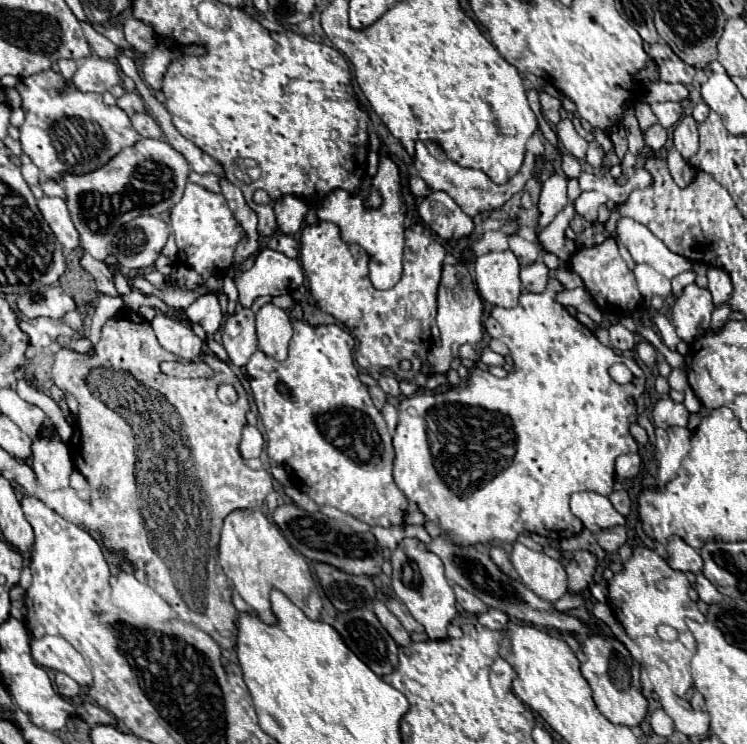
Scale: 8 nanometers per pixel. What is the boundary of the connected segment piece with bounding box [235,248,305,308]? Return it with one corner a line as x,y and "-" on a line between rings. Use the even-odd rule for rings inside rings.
263,248
251,270
237,274
239,304
251,308
259,296
292,294
303,284
305,275
301,264
281,252

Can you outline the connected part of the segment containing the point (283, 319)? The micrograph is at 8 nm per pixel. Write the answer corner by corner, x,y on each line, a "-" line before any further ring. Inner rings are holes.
265,304
257,312
257,340
259,350
275,360
287,358
287,344
293,336
293,326
285,310

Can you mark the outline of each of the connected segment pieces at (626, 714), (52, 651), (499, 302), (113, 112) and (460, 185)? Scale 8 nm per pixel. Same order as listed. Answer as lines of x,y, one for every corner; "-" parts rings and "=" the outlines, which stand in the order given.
591,634
583,642
583,652
587,656
587,662
581,664
581,672
589,682
589,686
593,688
593,700
601,710
601,714
609,718
613,724
639,726
647,714
647,700
641,694
639,666
631,658
629,650
615,638
=
61,636
31,638
31,656
39,666
59,670
81,686
89,688
93,684
93,674
87,668
85,658
=
511,250
487,252
475,260
475,284
483,300
501,308
515,308
521,296
519,262
=
53,74
49,84
63,88
65,92
57,98
49,98
37,114
39,122
23,122
21,146
23,152
29,154
33,164
49,178
61,180
65,174
87,174
101,166
105,166
113,156
117,156
123,148
133,146
141,140
141,136
133,130
129,116
119,106
105,106
101,94
83,94
73,86
65,86
61,74
=
417,142
417,146
415,146
415,170
425,180
427,188
429,190
445,190
449,196
453,196
453,200
457,200
457,204
463,208
463,212
467,216
475,216
479,212
489,212
489,210
501,208
513,194
517,194
517,192
521,192
525,188
525,184
533,176
535,168
537,168
537,156
527,152
521,170
507,184
499,186
499,184
491,182
491,178
485,172
481,172
481,170
461,168
459,164
455,164
455,162
443,158
443,156
437,156
433,152
431,144

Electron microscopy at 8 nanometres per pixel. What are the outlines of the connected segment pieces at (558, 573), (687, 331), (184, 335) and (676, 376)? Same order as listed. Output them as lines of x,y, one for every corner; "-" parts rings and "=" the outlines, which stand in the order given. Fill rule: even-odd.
515,542
511,564
517,570
521,582
531,588
539,598
555,602
567,592
565,568
543,552
535,552
521,542
=
697,284
687,286
673,306
673,326
677,336
687,344
703,336
709,328
713,308
709,290
699,288
=
161,314
155,316
151,328
155,330
159,344
171,354
183,360
195,360
203,354
203,340
187,324
=
673,368
673,370
671,370
671,374
667,376
667,382
669,382
669,386
671,386
673,390
677,390
677,392
685,392
685,390
689,388
689,384
687,384
687,374
685,374
685,370
679,370
679,368

